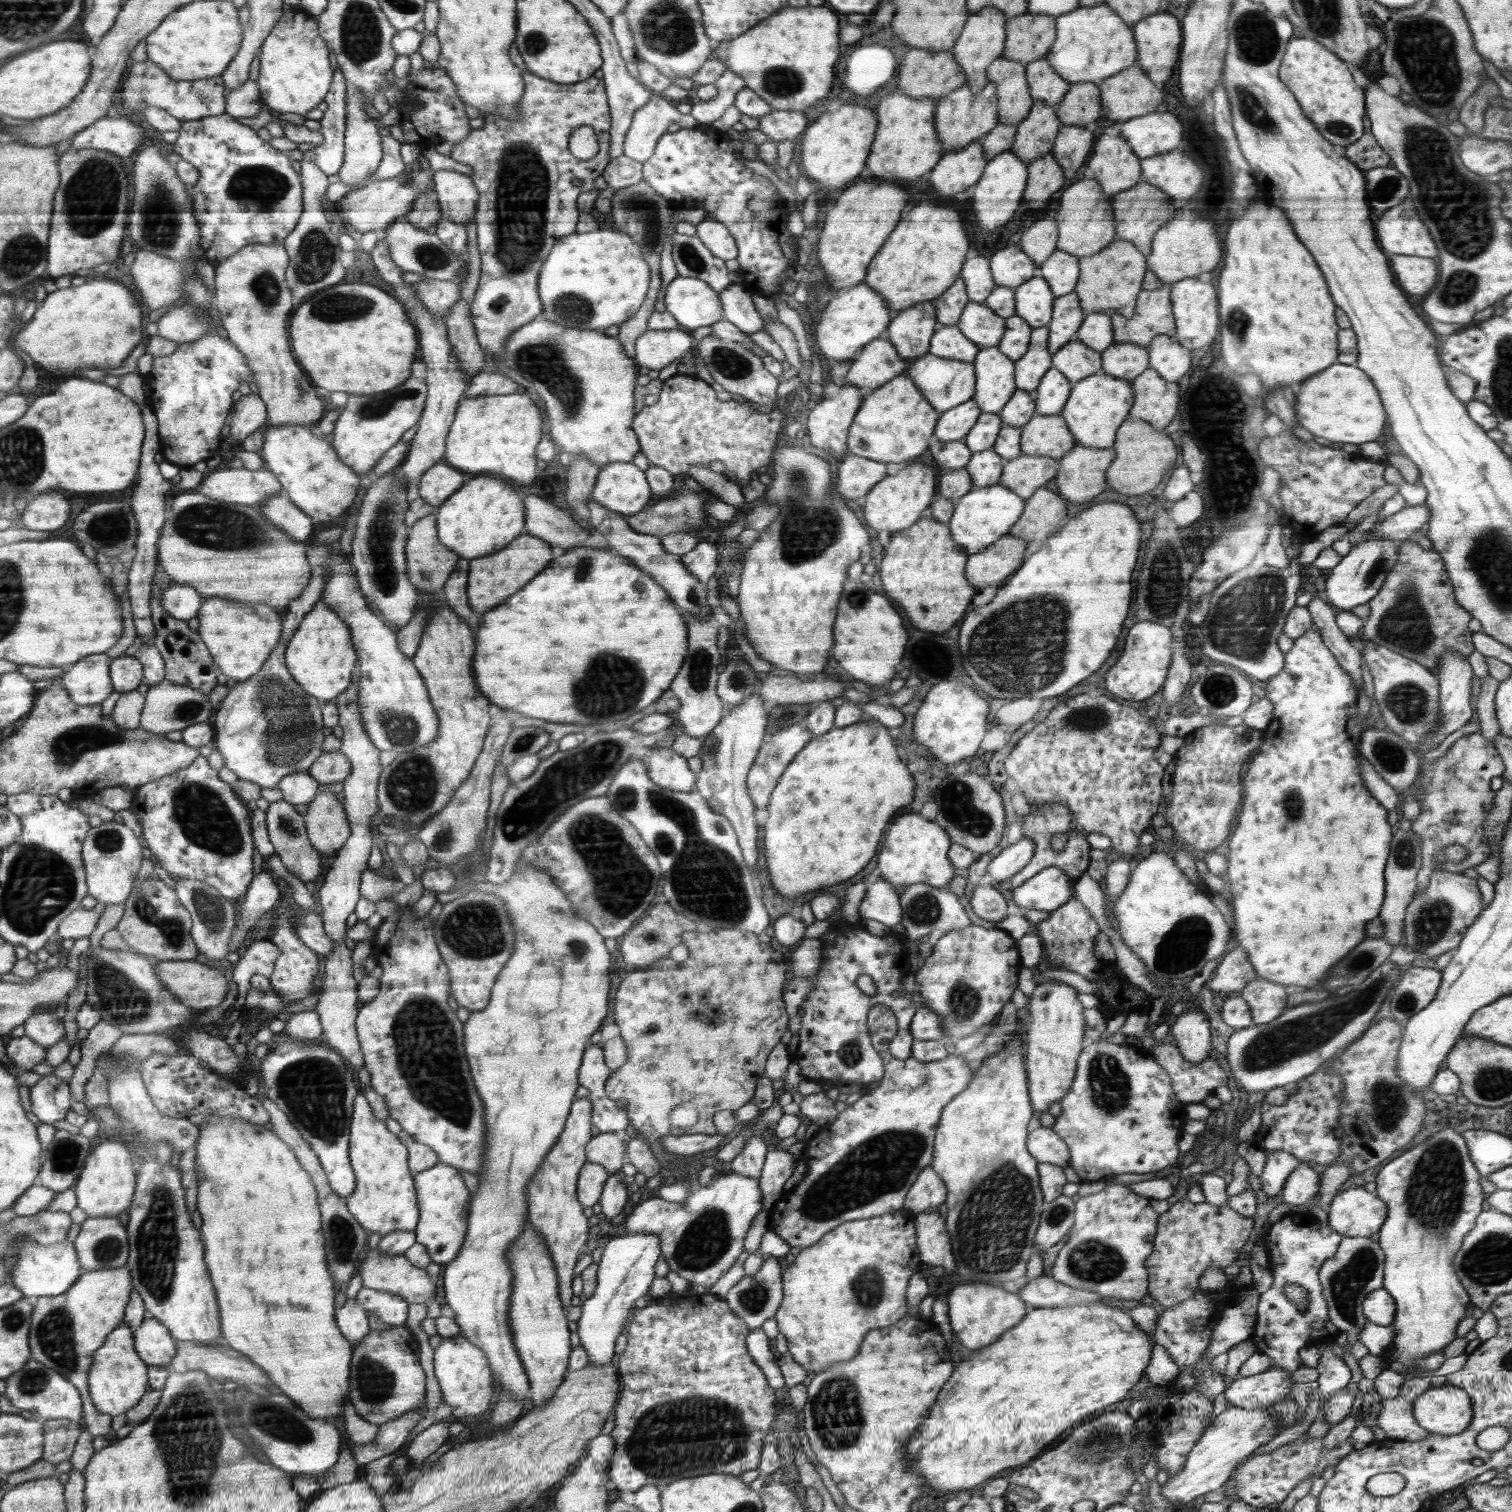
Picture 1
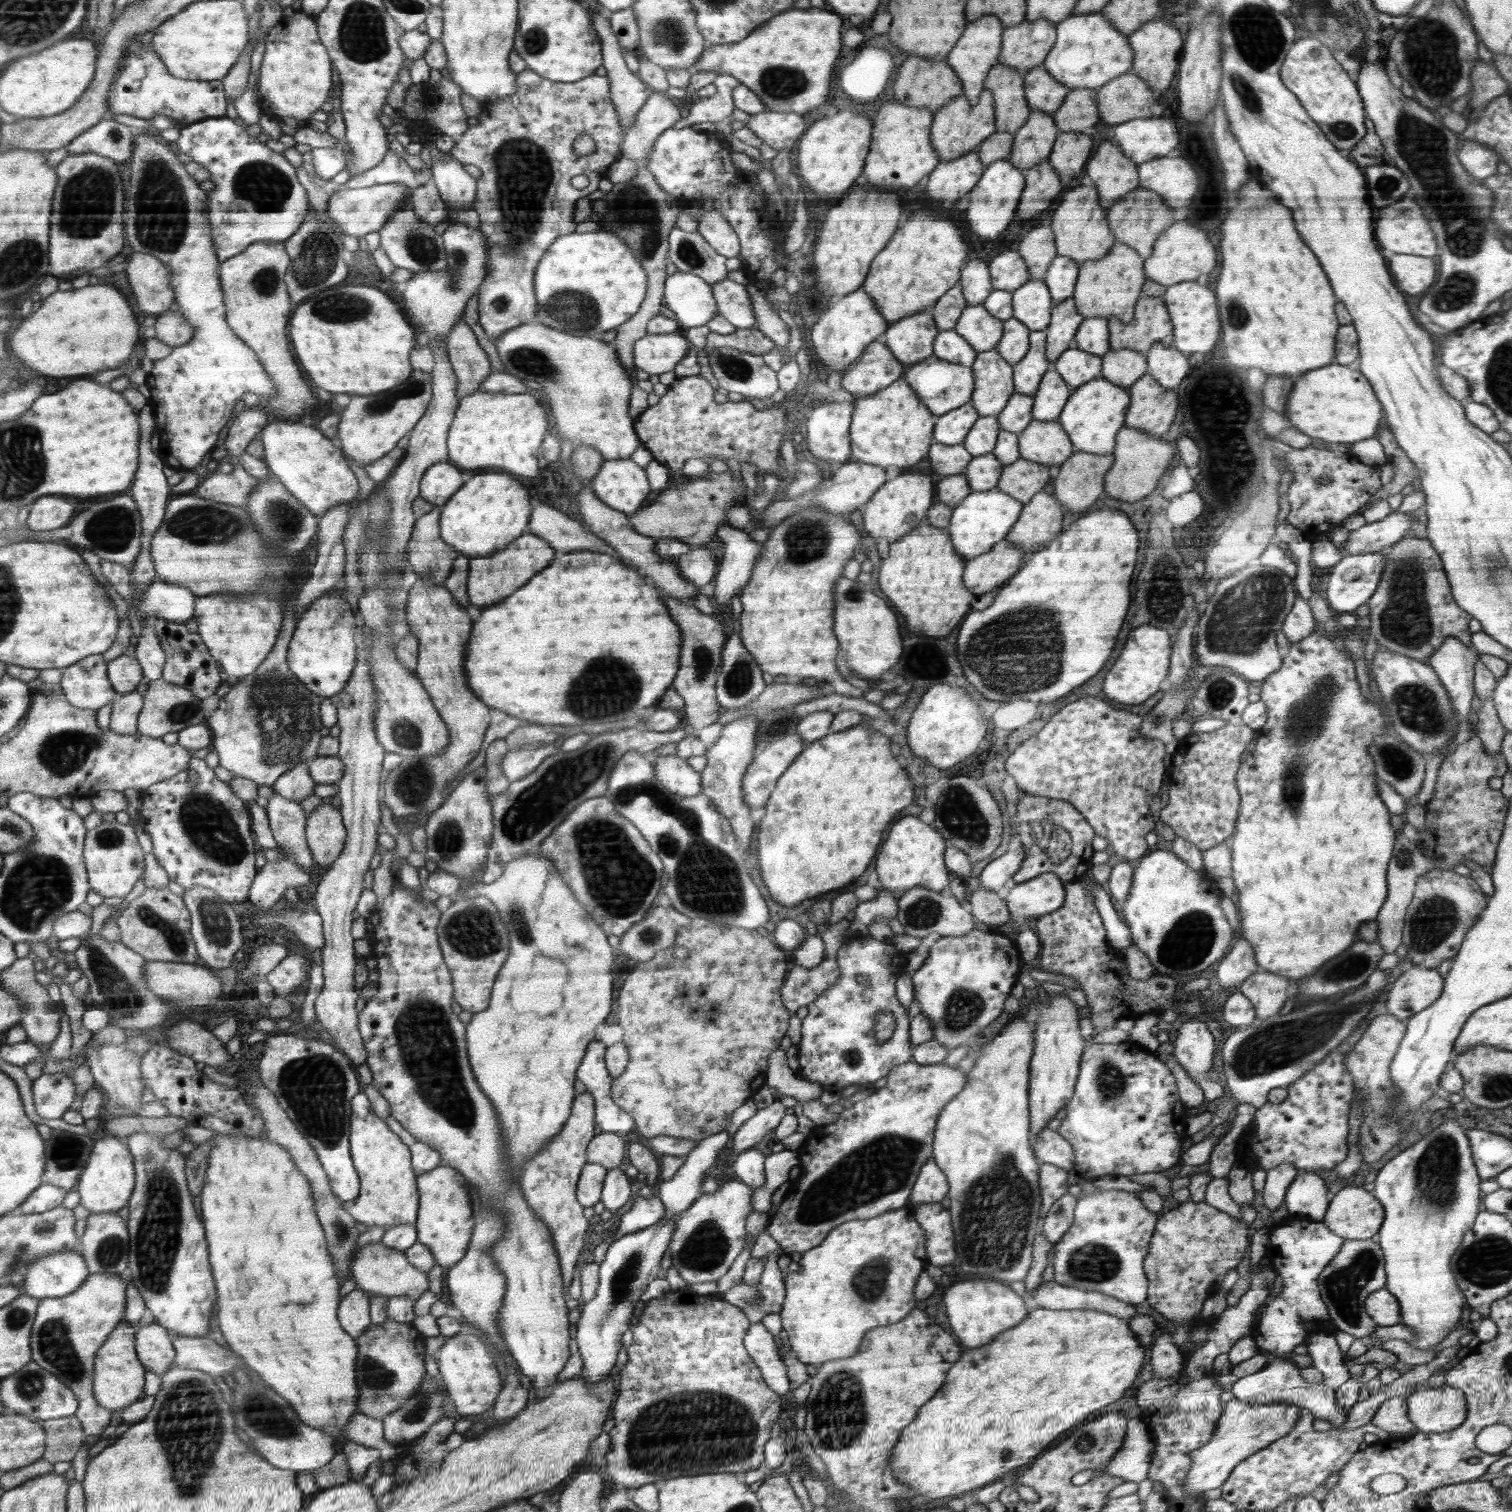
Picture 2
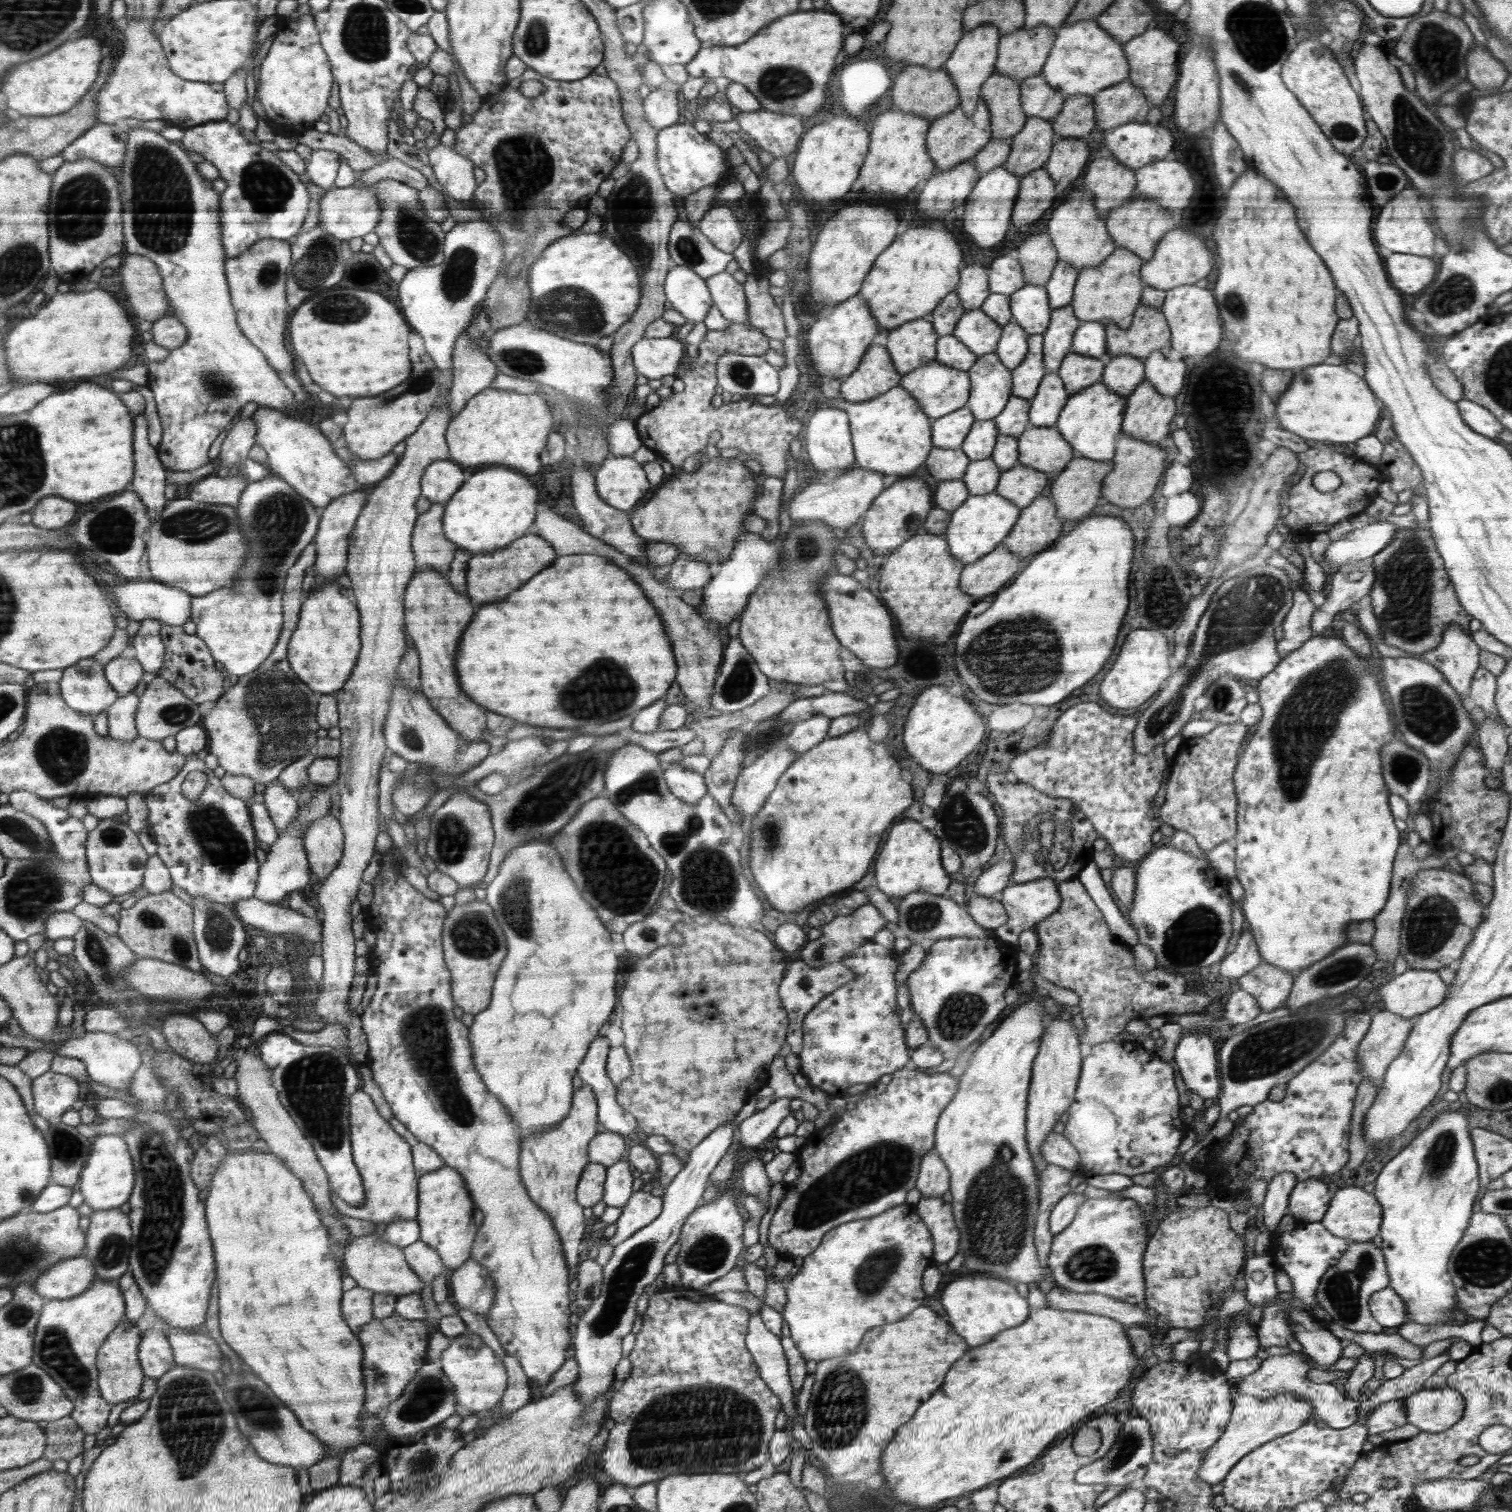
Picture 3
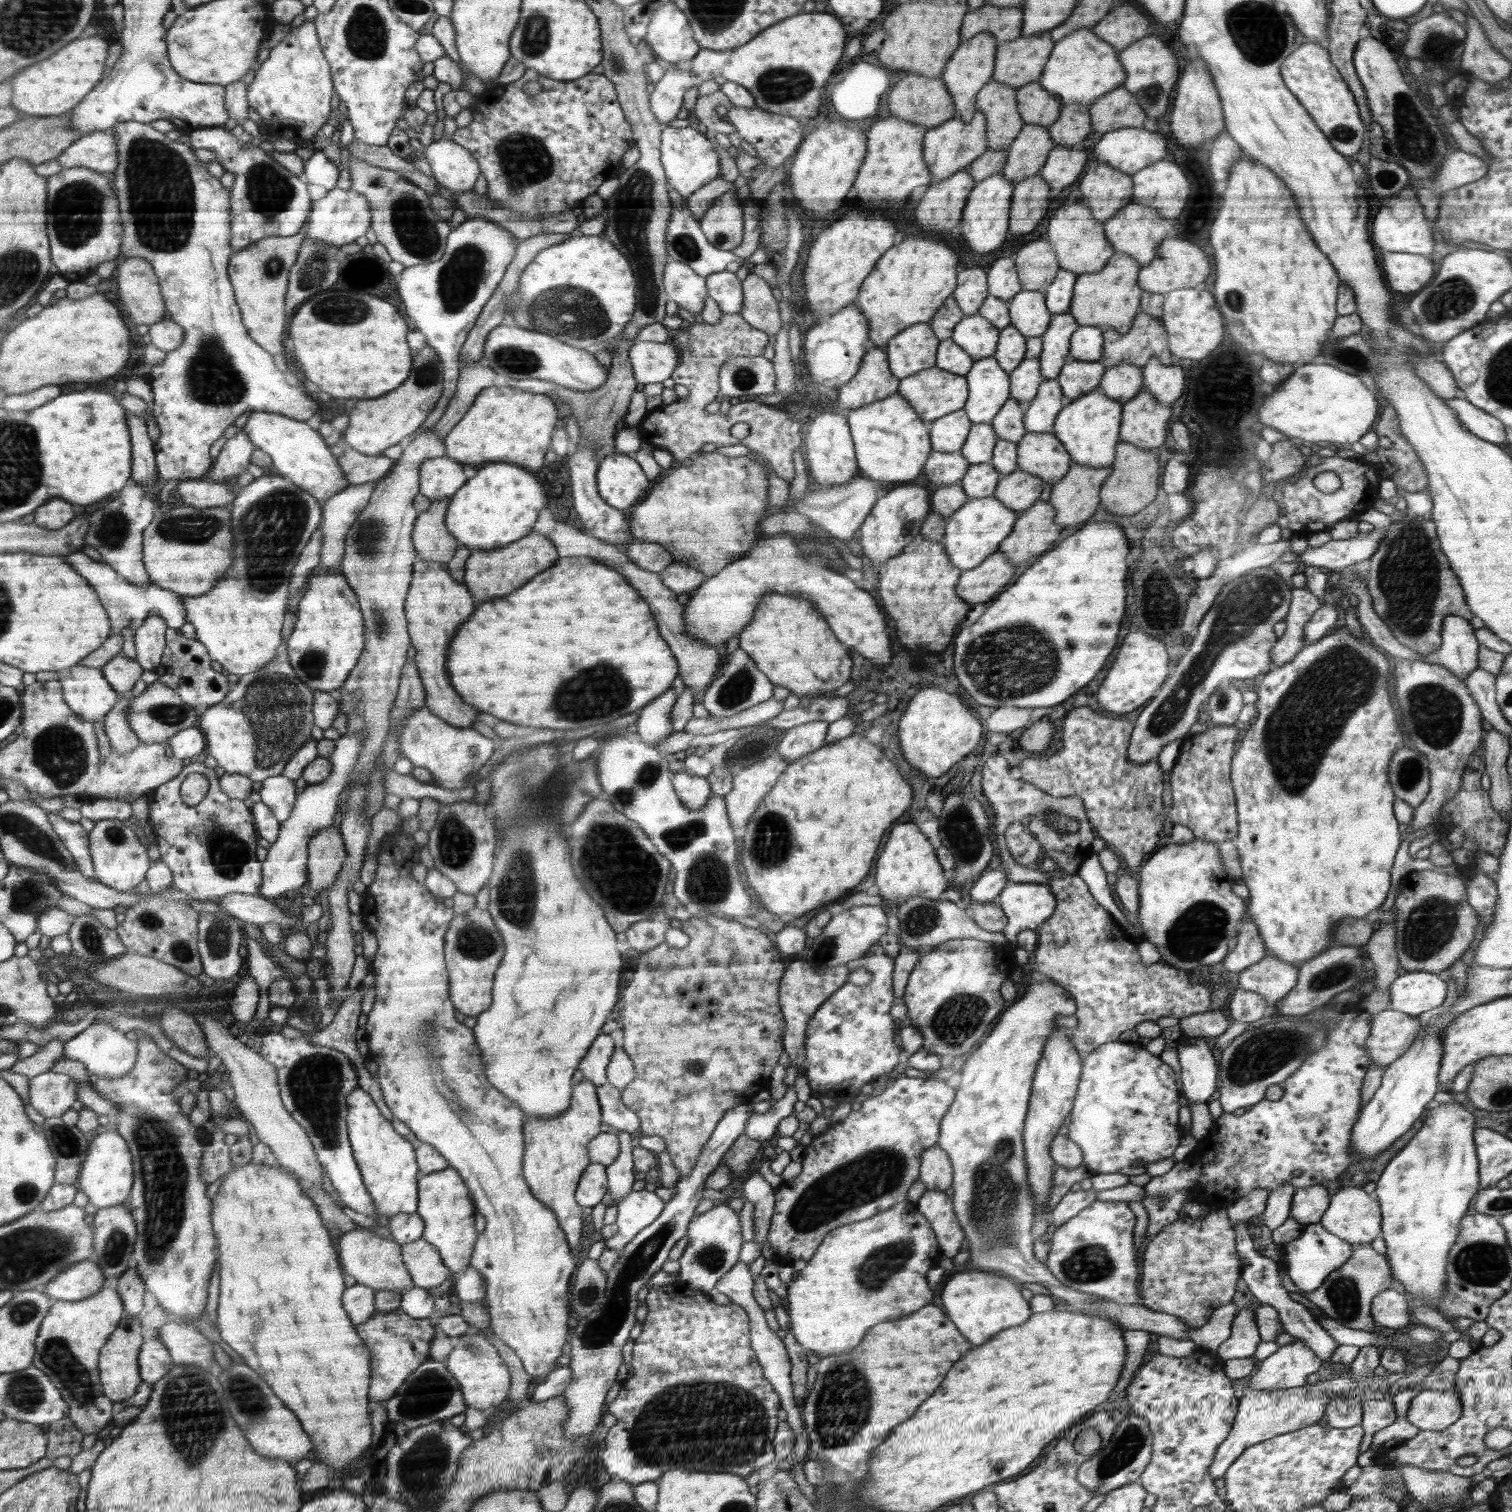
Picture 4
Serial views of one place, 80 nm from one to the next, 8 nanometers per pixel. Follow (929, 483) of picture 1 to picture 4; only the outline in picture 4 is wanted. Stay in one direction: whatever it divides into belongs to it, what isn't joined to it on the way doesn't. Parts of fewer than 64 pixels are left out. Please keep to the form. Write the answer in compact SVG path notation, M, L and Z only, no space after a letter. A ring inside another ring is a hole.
M892 486L892 490L881 499L878 499L867 519L862 523L860 531L860 546L862 546L863 555L872 562L872 564L884 564L892 556L900 554L904 546L912 542L914 536L918 537L921 533L924 518L930 512L930 498L928 492L920 486Z

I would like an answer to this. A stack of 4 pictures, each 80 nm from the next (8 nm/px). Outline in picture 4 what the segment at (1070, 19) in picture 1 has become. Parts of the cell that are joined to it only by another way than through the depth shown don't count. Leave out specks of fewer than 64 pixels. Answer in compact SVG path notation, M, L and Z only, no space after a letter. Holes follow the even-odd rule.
M1081 28L1060 40L1053 47L1049 62L1038 80L1062 106L1072 103L1096 103L1103 94L1120 87L1126 73L1120 64L1118 52L1102 40L1092 28Z

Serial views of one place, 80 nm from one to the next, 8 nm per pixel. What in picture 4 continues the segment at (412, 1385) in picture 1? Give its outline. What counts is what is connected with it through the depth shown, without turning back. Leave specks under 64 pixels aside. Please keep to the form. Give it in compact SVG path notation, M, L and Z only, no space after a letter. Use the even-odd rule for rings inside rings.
M399 1309L388 1314L376 1313L373 1319L356 1325L357 1333L369 1348L370 1372L372 1372L372 1384L370 1384L370 1396L375 1404L383 1400L392 1399L400 1390L402 1384L410 1375L413 1375L421 1364L430 1356L430 1342L434 1340L434 1324L429 1318L412 1318Z

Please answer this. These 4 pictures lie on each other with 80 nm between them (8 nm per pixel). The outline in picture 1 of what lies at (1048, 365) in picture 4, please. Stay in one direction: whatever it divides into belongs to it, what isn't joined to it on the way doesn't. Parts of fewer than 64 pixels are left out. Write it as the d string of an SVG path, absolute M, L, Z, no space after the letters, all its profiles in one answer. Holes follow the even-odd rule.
M1076 292L1056 297L1054 325L1048 325L1048 351L1054 355L1069 344L1085 321L1085 310Z

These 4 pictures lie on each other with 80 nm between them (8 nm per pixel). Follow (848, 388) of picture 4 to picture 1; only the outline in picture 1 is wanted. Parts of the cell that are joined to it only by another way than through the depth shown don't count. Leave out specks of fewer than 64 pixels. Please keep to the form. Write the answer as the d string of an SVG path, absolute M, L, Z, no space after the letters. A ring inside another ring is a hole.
M873 340L852 360L846 382L856 384L863 395L876 391L906 370L906 362L890 340Z

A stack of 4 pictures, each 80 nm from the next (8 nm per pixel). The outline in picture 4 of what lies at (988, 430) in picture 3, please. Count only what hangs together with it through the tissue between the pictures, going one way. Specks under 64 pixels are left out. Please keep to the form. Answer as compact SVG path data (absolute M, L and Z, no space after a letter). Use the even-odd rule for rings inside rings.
M973 423L960 452L969 464L989 462L997 439L991 423Z

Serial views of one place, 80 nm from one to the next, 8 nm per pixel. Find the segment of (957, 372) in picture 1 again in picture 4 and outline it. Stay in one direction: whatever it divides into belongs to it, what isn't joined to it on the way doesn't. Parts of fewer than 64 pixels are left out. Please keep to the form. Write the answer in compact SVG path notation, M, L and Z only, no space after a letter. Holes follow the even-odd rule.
M935 365L902 379L899 391L913 405L922 420L933 423L942 416L949 415L954 411L960 411L965 407L969 396L968 377L946 372L946 370L942 370Z

